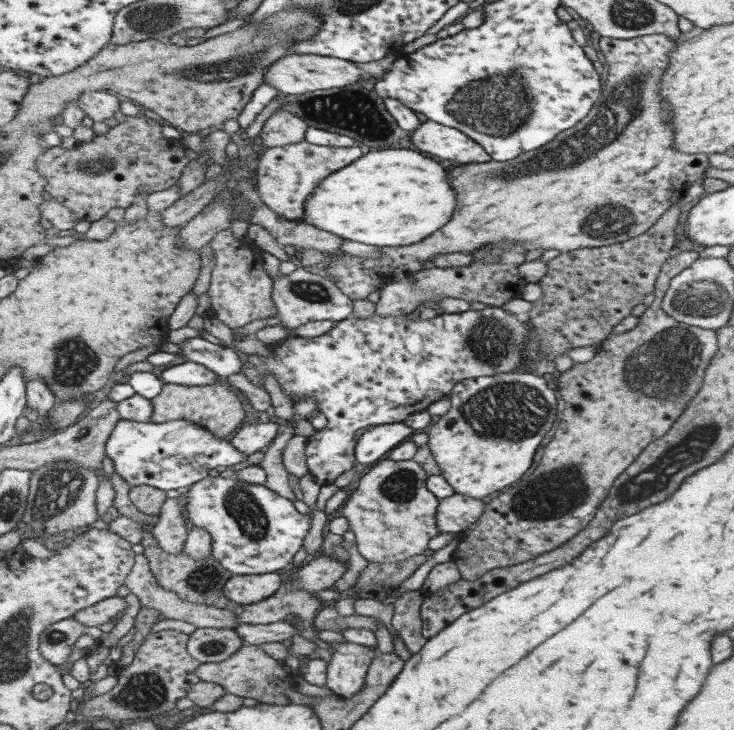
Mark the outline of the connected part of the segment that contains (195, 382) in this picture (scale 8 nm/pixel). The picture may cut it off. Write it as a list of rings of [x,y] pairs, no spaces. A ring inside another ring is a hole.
[[[191,361],[173,365],[162,372],[162,379],[165,383],[187,386],[209,385],[214,381],[214,378],[214,373],[210,368]]]

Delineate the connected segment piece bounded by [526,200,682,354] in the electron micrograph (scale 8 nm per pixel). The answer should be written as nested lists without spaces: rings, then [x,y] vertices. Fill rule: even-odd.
[[[680,200],[671,204],[643,234],[629,240],[599,248],[567,251],[552,258],[547,263],[547,273],[539,280],[543,296],[533,302],[526,315],[533,327],[534,342],[541,340],[549,354],[565,354],[572,345],[589,346],[603,342],[612,328],[629,316],[633,306],[641,303],[645,294],[653,292],[661,266],[674,251],[675,233],[679,231],[679,208],[682,208]],[[581,286],[593,286],[593,292],[581,292]]]

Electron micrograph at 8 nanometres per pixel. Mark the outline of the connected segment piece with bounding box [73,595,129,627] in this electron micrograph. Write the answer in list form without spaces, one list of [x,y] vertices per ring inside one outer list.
[[[117,595],[93,604],[90,608],[85,608],[85,610],[80,611],[73,618],[85,624],[85,627],[98,627],[107,624],[107,622],[118,620],[127,608],[129,608],[127,600]]]

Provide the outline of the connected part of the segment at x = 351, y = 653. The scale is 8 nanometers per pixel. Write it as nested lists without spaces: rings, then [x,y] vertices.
[[[351,643],[329,644],[333,648],[328,664],[328,683],[338,698],[349,699],[365,688],[371,663],[379,654],[375,648]]]

